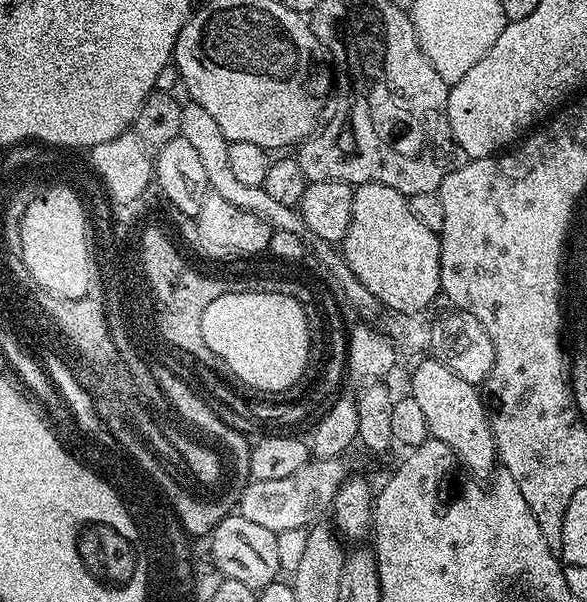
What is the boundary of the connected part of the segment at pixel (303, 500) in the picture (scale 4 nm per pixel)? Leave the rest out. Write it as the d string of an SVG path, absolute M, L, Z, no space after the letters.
M344 455L309 459L298 471L294 471L294 475L285 475L283 479L249 480L239 501L239 516L259 523L266 527L266 531L274 531L276 534L311 526L319 518L316 516L331 506L341 483L348 480L350 470L347 459Z

